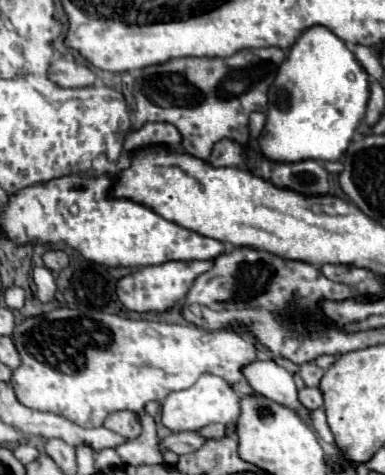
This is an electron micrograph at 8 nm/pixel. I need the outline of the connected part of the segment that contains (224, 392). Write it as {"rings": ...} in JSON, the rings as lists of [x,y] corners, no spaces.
{"rings":[[[204,373],[192,387],[174,391],[162,401],[162,425],[168,427],[172,433],[200,431],[202,427],[206,427],[210,423],[228,425],[238,419],[238,413],[240,413],[238,401],[240,401],[240,395],[234,393],[232,387],[224,379]]]}

